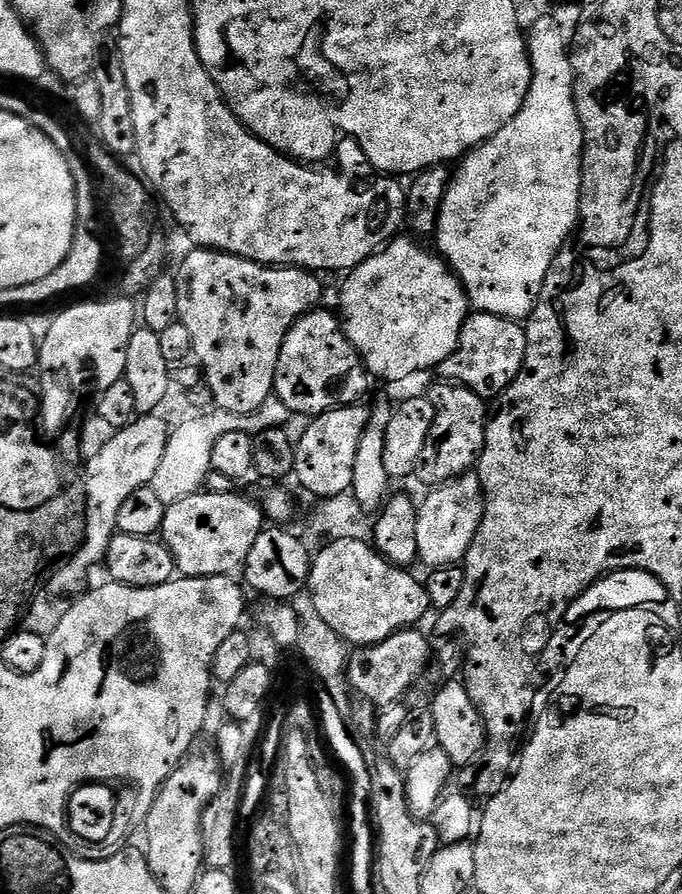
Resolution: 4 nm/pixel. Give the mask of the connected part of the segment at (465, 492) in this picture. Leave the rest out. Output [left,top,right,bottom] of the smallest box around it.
[418,474,484,569]

